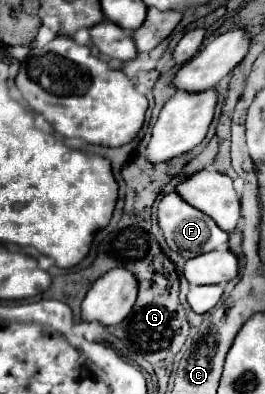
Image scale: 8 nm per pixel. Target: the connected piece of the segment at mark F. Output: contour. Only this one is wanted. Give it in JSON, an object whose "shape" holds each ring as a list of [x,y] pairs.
{"shape":[[[169,193],[159,201],[157,219],[159,219],[159,227],[161,227],[163,235],[165,235],[167,245],[173,251],[181,253],[185,259],[193,259],[195,255],[201,255],[201,253],[207,253],[207,251],[223,249],[229,243],[229,235],[225,231],[221,231],[217,227],[217,223],[209,215],[205,215],[203,211],[191,207],[177,193]]]}

